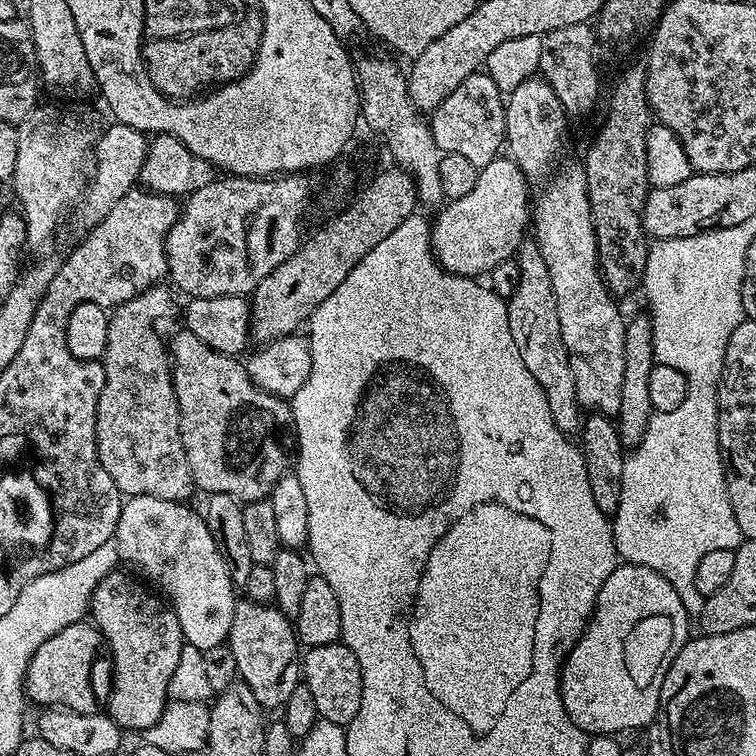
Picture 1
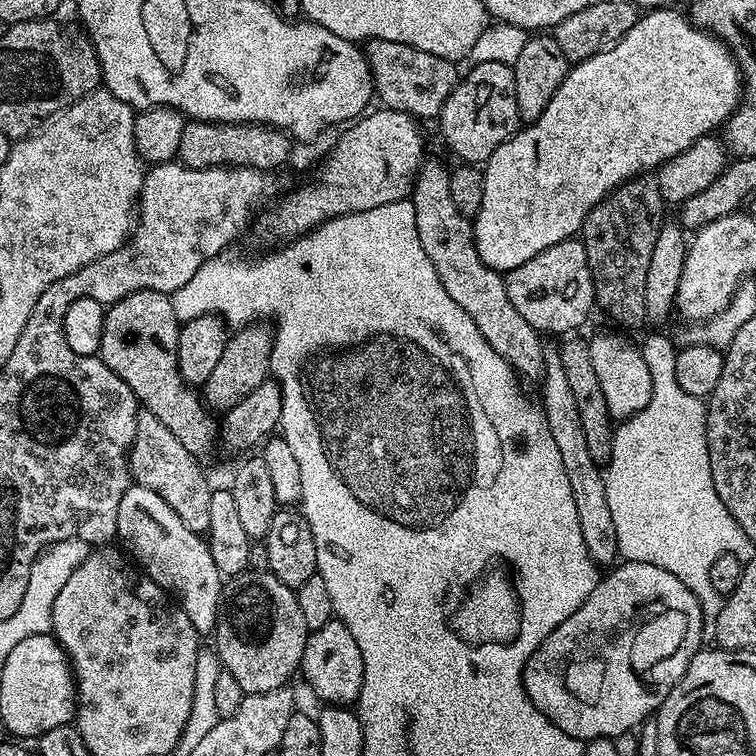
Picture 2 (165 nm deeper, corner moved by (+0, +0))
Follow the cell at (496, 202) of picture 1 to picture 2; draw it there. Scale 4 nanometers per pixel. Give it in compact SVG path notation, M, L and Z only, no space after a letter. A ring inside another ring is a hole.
M675 7L653 8L645 11L637 19L630 30L616 44L611 44L608 48L603 48L598 54L590 58L573 63L569 67L566 78L558 90L554 90L554 98L542 110L542 114L536 120L525 123L514 135L489 158L488 163L483 165L484 189L482 190L482 206L474 218L472 233L478 246L478 254L482 262L486 262L488 268L495 272L507 274L514 270L514 266L522 266L522 262L530 262L534 254L542 254L555 244L561 244L563 240L573 239L581 231L583 223L586 222L587 215L608 195L610 195L624 181L637 178L644 173L651 173L653 170L665 164L674 154L682 154L686 146L698 142L698 138L715 133L723 129L733 112L742 103L742 81L740 79L740 67L736 65L736 58L724 44L723 40L717 40L710 32L697 28L687 15L675 12Z

